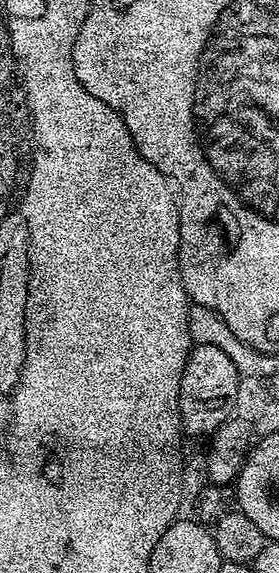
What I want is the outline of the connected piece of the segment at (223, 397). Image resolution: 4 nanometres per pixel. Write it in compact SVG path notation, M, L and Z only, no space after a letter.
M213 344L192 345L179 393L179 421L184 435L210 436L221 423L232 417L239 402L239 385L241 379L237 368L233 368L233 360L229 360L221 348L213 348Z

